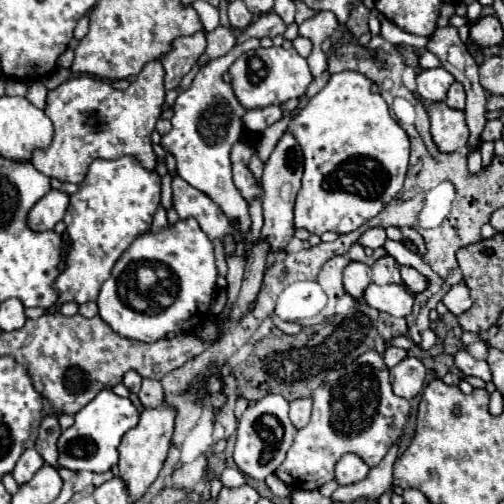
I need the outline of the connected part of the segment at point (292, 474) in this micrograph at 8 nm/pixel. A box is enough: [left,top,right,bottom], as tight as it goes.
[276,350,410,490]

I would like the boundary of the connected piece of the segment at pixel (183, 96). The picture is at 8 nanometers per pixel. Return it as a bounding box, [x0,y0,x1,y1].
[160,38,260,308]

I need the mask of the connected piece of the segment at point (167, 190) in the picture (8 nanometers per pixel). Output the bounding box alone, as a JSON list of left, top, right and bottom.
[162,174,172,210]

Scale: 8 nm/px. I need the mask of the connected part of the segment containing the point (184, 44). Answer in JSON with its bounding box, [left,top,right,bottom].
[162,32,204,90]

